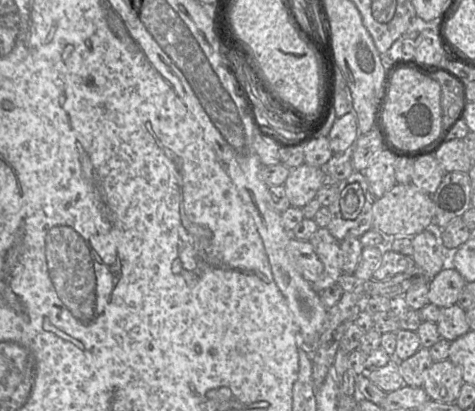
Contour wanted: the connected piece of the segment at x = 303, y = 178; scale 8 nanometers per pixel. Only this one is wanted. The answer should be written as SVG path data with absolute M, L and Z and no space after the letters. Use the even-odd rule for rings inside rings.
M302 164L291 169L284 187L291 206L302 208L316 197L325 177L324 168Z

